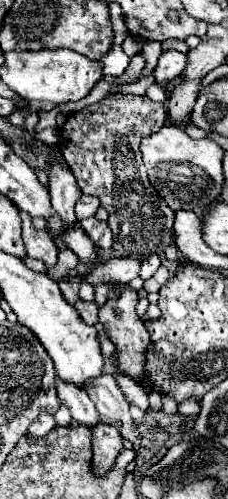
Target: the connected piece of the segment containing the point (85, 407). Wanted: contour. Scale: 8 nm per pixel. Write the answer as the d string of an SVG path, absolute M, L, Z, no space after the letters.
M56 381L56 389L58 389L60 401L68 405L74 421L78 421L84 427L94 427L100 423L100 413L84 389L74 387L72 383L64 383L64 381Z

